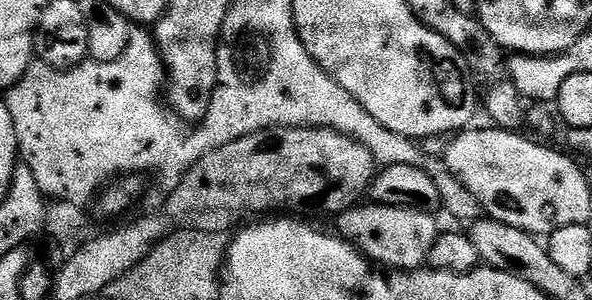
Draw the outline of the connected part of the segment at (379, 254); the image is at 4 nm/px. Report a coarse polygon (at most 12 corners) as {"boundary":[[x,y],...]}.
{"boundary":[[368,202],[338,234],[372,264],[418,271],[441,234],[434,214]]}

